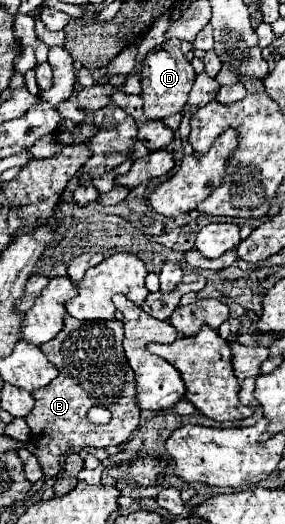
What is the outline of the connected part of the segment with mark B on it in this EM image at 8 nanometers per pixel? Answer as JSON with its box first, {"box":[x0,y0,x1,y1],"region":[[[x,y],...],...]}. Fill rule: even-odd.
{"box":[26,317,140,477],"region":[[[64,317],[62,331],[40,345],[42,353],[56,365],[58,377],[32,393],[36,405],[26,417],[32,431],[30,443],[36,447],[43,474],[56,477],[58,457],[84,447],[110,447],[130,439],[140,423],[140,407],[136,403],[136,381],[122,349],[122,321],[80,321]],[[100,405],[110,409],[112,421],[94,425],[86,419],[90,407]]]}

